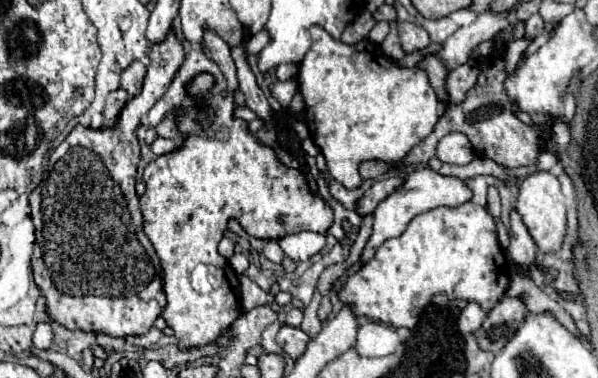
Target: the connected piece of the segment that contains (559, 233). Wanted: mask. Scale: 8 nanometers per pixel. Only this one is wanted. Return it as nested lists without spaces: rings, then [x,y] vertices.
[[[536,172],[532,176],[526,176],[520,184],[516,212],[522,216],[522,222],[526,224],[540,252],[556,254],[562,248],[562,242],[566,238],[566,198],[556,176],[550,172]]]

